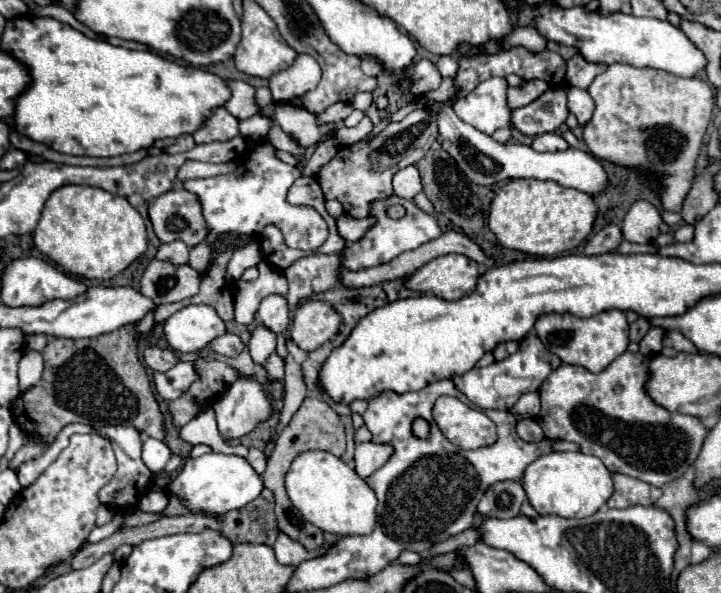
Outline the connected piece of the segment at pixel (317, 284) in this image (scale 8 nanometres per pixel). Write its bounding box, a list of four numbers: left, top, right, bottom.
[284,254,340,309]

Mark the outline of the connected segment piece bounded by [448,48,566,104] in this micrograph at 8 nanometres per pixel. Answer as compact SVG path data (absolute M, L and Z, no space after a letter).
M504 48L504 50L498 52L498 54L478 54L478 56L474 56L474 58L462 56L462 58L458 60L458 64L460 64L460 70L458 70L458 76L456 76L456 84L458 84L460 92L458 92L456 96L452 96L452 98L448 100L448 104L454 104L458 98L466 96L466 94L468 94L470 90L474 90L480 82L484 82L484 80L488 80L488 78L492 78L492 76L516 74L516 76L520 76L520 78L524 78L524 80L540 78L540 80L544 80L544 82L548 82L548 84L558 84L558 82L564 80L564 74L566 74L566 60L564 60L560 54L548 52L548 50L534 54L534 52L526 50L526 48Z

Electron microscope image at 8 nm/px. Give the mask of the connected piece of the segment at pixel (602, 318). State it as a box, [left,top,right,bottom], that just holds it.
[536,310,628,372]

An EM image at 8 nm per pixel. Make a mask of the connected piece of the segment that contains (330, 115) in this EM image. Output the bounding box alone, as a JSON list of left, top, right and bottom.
[316,104,352,124]

